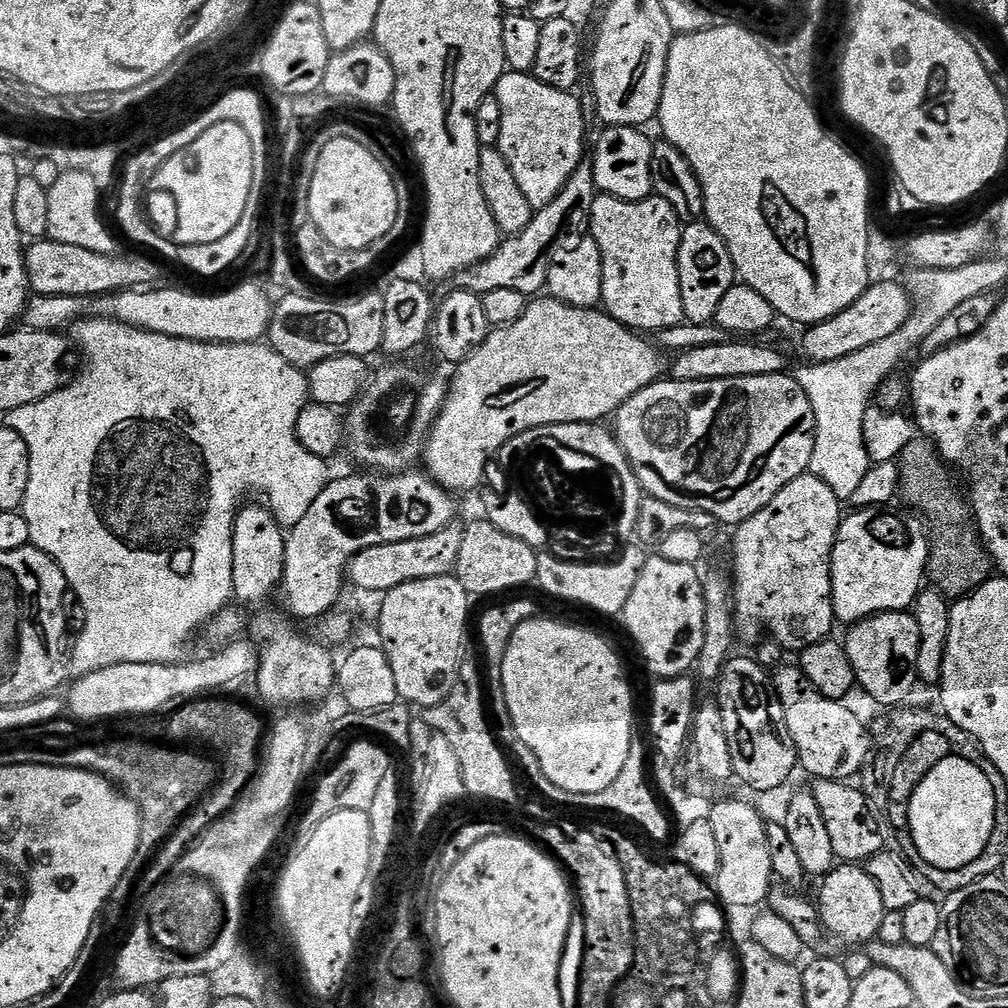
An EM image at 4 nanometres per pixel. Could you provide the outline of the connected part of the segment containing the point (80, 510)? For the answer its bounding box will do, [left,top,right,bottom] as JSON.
[7,318,330,664]

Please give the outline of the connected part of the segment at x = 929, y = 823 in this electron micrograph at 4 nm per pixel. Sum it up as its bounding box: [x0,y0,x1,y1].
[909,754,995,871]

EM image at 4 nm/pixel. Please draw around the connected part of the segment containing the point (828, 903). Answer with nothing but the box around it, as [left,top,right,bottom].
[820,862,885,946]

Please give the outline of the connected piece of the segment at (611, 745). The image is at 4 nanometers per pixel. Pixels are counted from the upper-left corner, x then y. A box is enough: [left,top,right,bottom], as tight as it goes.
[498,618,634,798]

